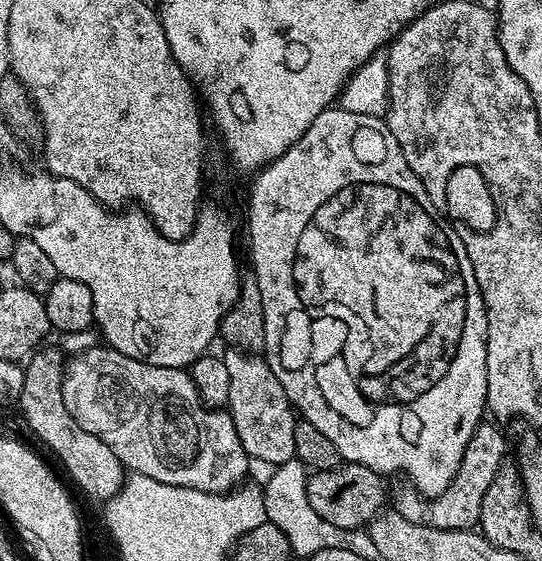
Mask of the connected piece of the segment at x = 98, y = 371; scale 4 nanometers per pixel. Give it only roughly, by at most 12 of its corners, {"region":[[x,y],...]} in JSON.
{"region":[[99,343],[64,364],[81,431],[157,483],[230,493],[249,458],[187,369]]}

